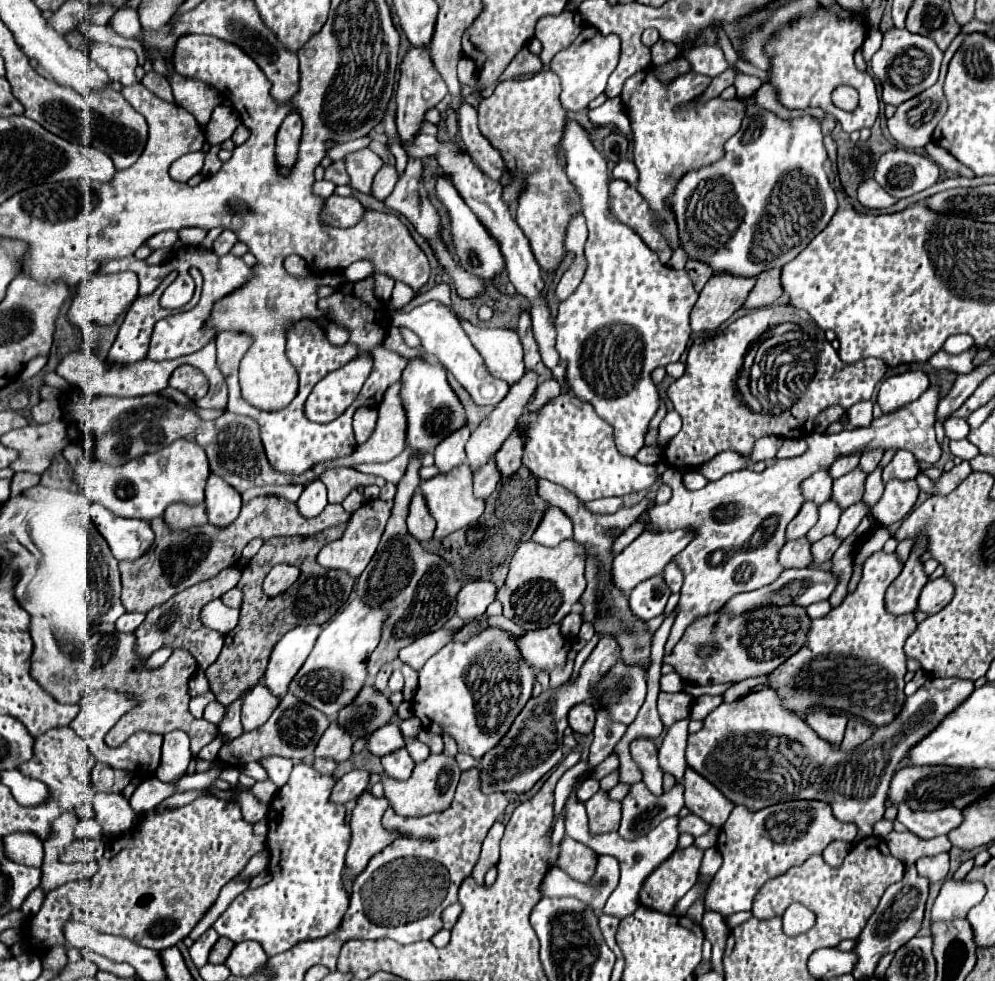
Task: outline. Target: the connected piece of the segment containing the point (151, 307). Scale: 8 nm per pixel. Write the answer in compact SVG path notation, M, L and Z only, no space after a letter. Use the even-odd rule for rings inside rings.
M170 273L156 293L148 297L138 297L126 319L120 325L118 337L108 353L110 363L132 363L144 359L148 353L148 339L152 335L152 327L160 317L174 315L178 309L164 309L160 305L160 297L164 289L178 277L178 273Z

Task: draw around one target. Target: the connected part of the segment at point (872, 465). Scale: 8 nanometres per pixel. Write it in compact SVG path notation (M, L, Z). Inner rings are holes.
M864 451L862 459L860 459L860 469L864 469L866 473L872 473L878 467L882 455L884 455L884 451Z

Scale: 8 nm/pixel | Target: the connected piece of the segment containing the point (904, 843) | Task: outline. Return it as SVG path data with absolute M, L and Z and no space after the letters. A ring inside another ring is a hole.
M892 831L886 837L886 843L888 843L892 855L905 865L915 864L916 859L920 859L924 855L938 855L938 853L950 851L950 847L952 847L946 835L940 835L934 839L920 839L920 837L912 835L910 831L904 831L904 833Z

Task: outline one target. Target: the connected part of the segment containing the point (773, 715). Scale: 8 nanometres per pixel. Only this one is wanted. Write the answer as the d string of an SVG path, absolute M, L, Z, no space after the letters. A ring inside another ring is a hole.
M928 679L912 697L906 697L904 711L888 723L888 727L878 727L874 735L864 741L860 747L852 751L840 751L840 745L832 745L826 739L818 737L806 719L800 715L792 715L782 705L782 699L776 691L764 689L760 693L748 693L734 703L722 703L716 707L706 719L704 727L698 733L688 737L686 761L688 767L716 785L734 805L746 805L750 811L764 809L774 803L786 803L792 799L816 799L830 803L836 819L858 825L858 839L872 835L872 825L884 819L884 799L888 795L890 779L896 773L904 755L908 755L908 747L912 743L920 743L928 731L934 731L938 723L942 723L968 695L974 691L974 683L968 679Z

